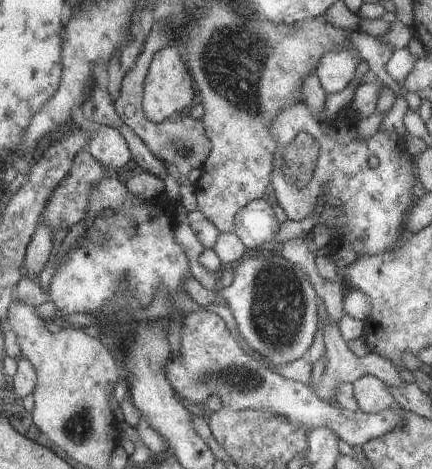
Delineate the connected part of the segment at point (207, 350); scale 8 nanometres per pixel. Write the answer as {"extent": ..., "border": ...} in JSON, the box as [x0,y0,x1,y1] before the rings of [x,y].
{"extent":[164,309,408,448],"border":[[[207,309],[185,315],[182,323],[179,357],[170,355],[164,365],[164,372],[174,393],[189,403],[203,407],[205,411],[207,399],[212,394],[218,394],[223,407],[231,407],[235,411],[269,409],[275,415],[283,415],[289,423],[309,431],[317,427],[327,427],[337,438],[353,448],[397,427],[403,427],[405,423],[403,417],[408,411],[398,404],[380,413],[369,414],[361,411],[351,413],[336,404],[330,406],[321,401],[308,386],[275,374],[261,360],[245,355],[243,348],[231,336],[225,321]]]}

